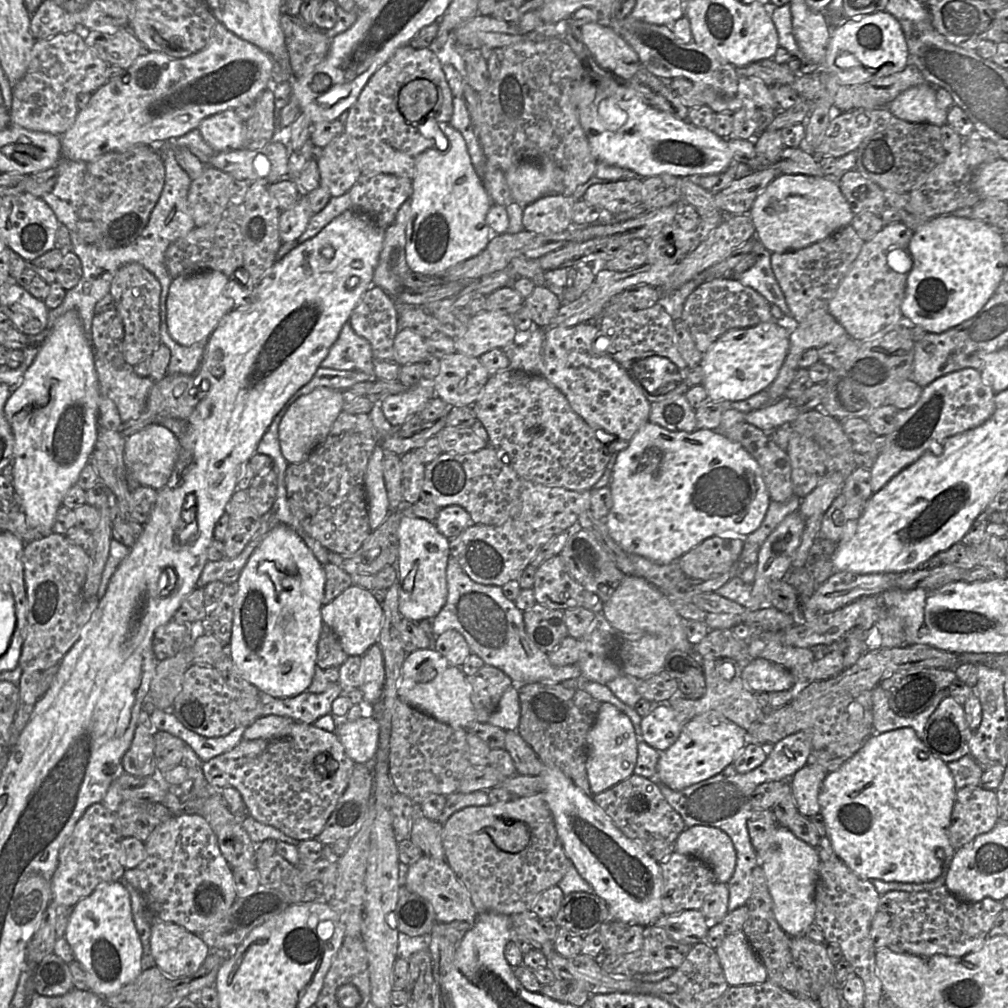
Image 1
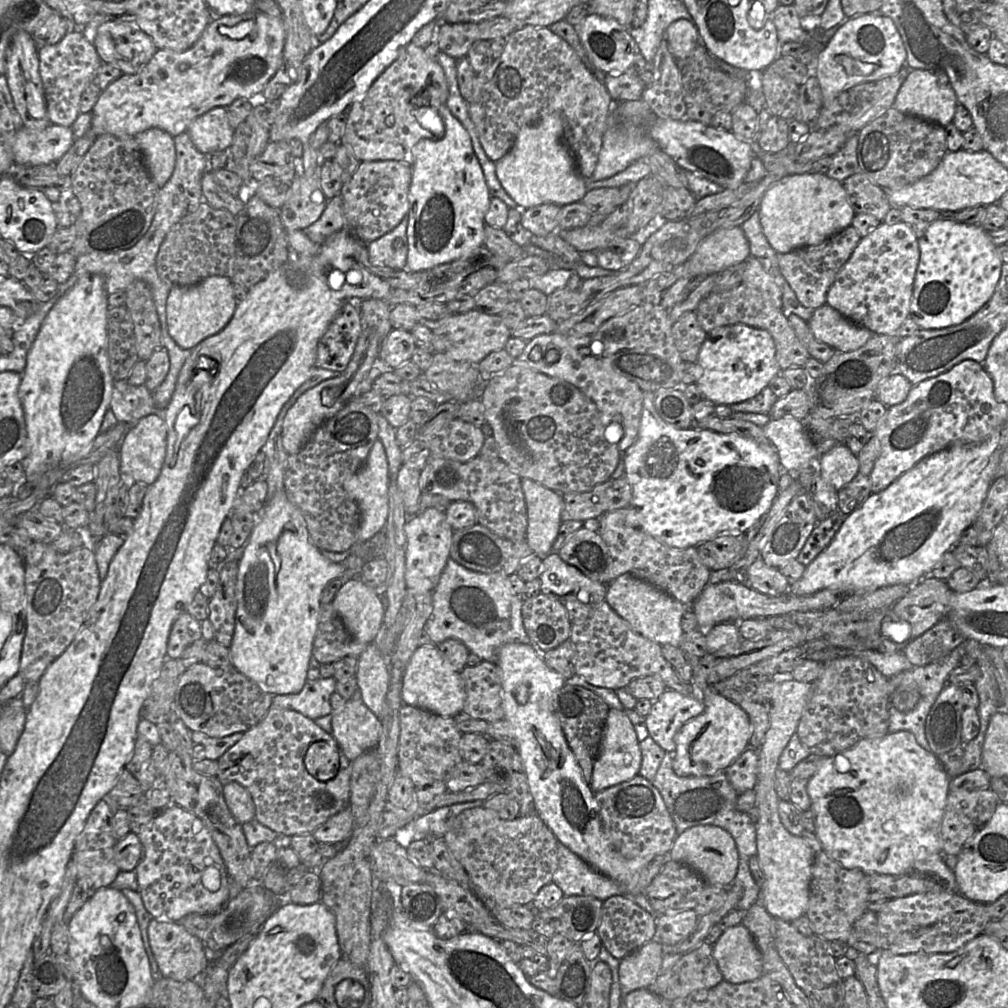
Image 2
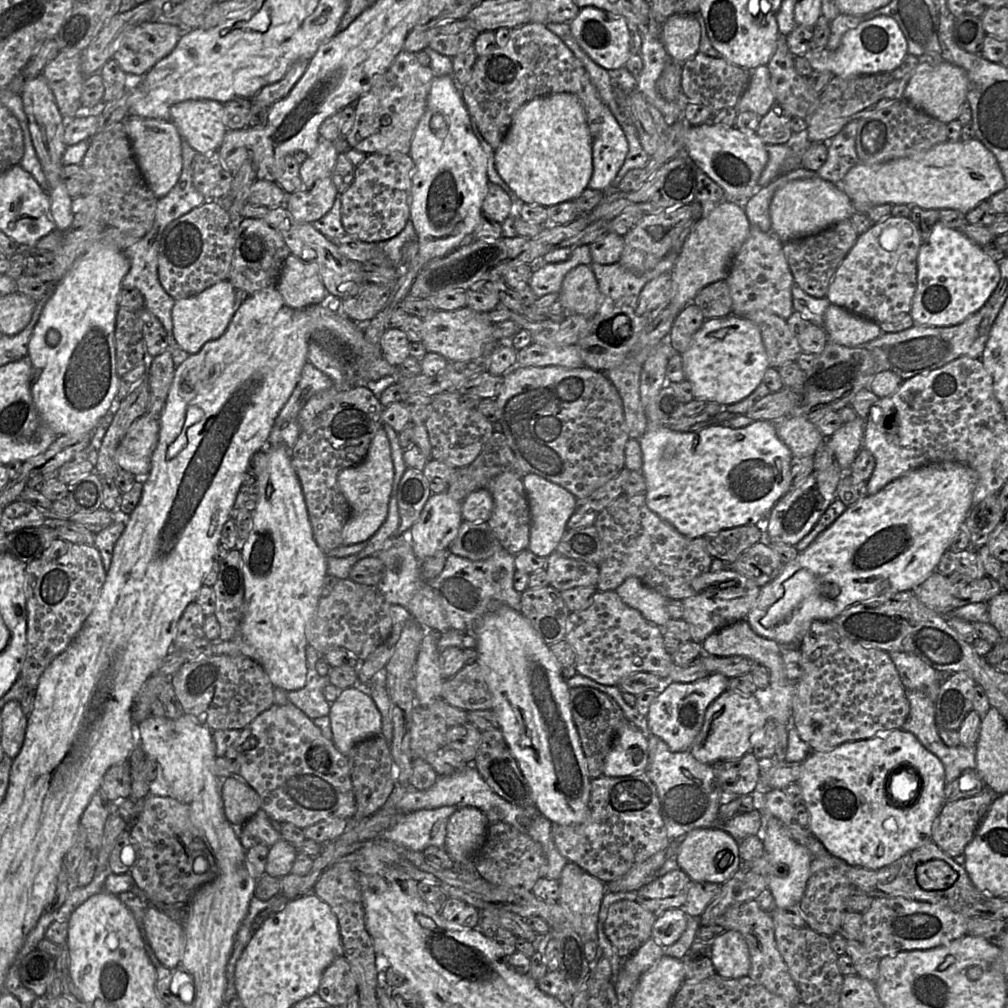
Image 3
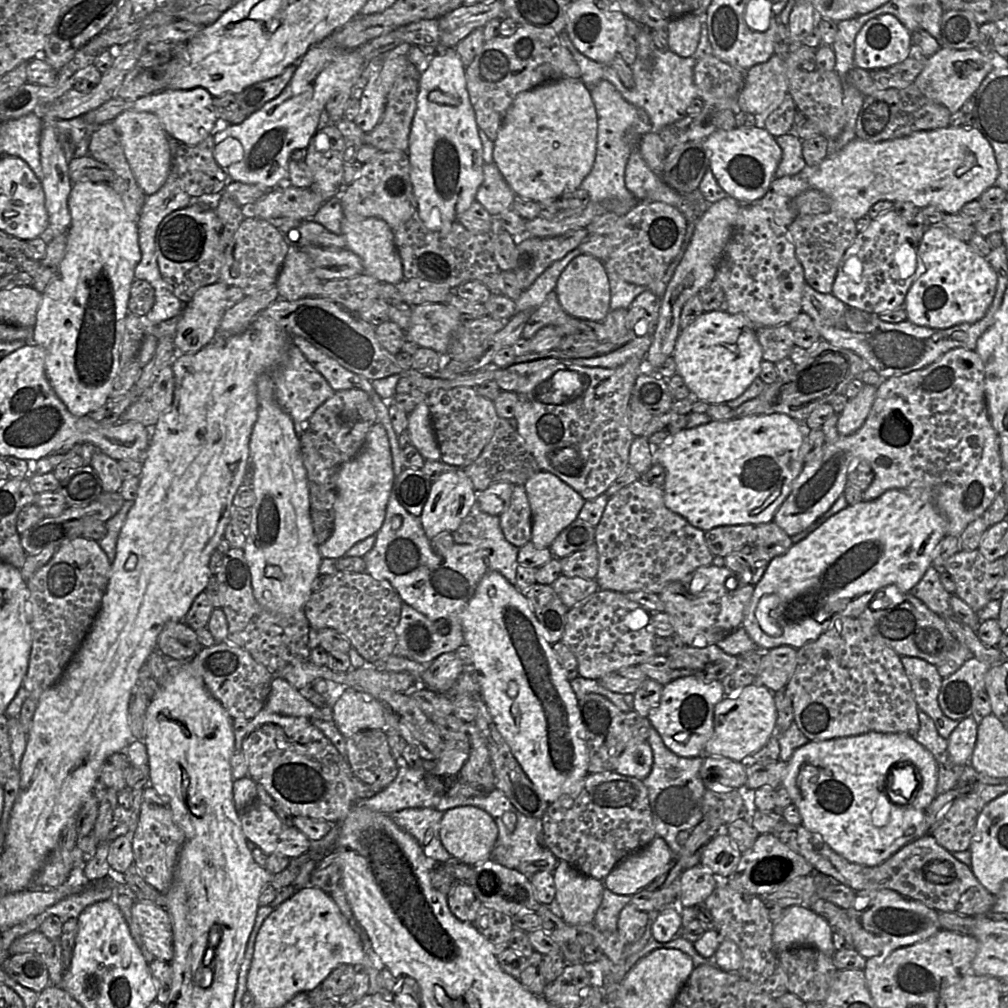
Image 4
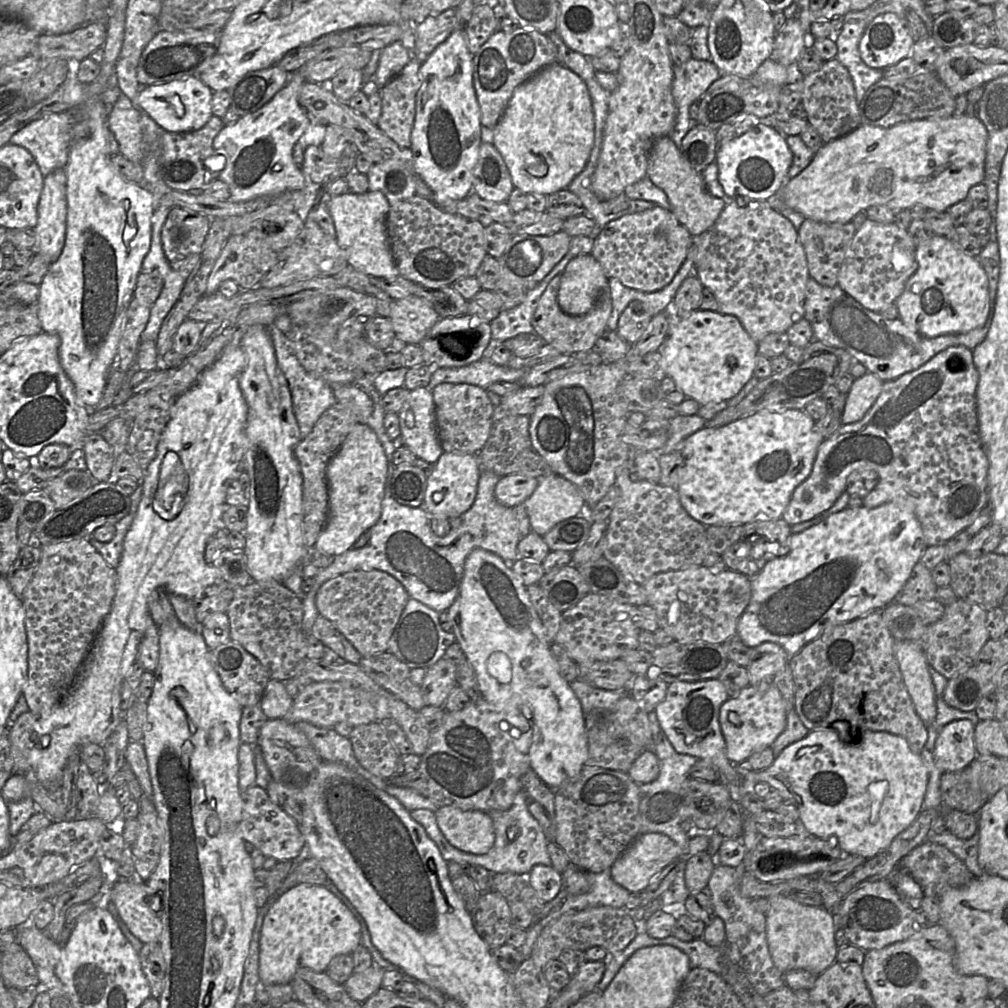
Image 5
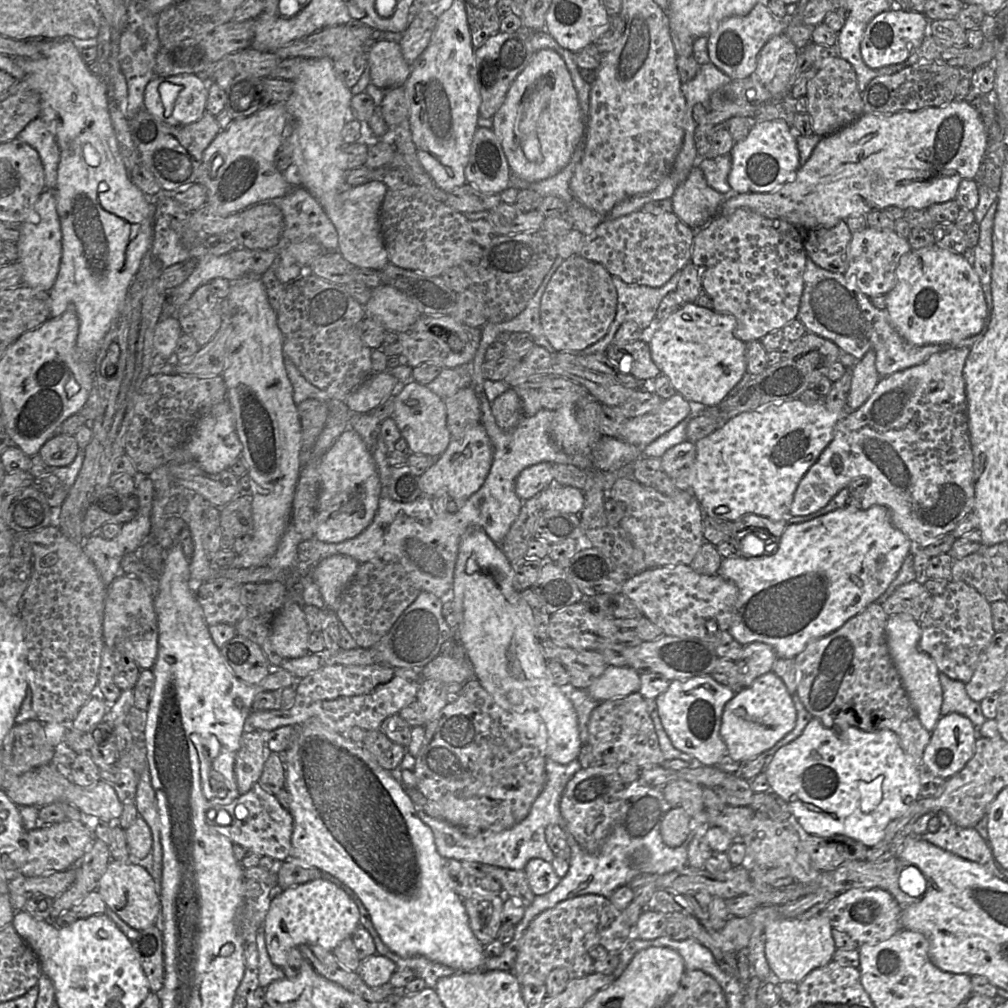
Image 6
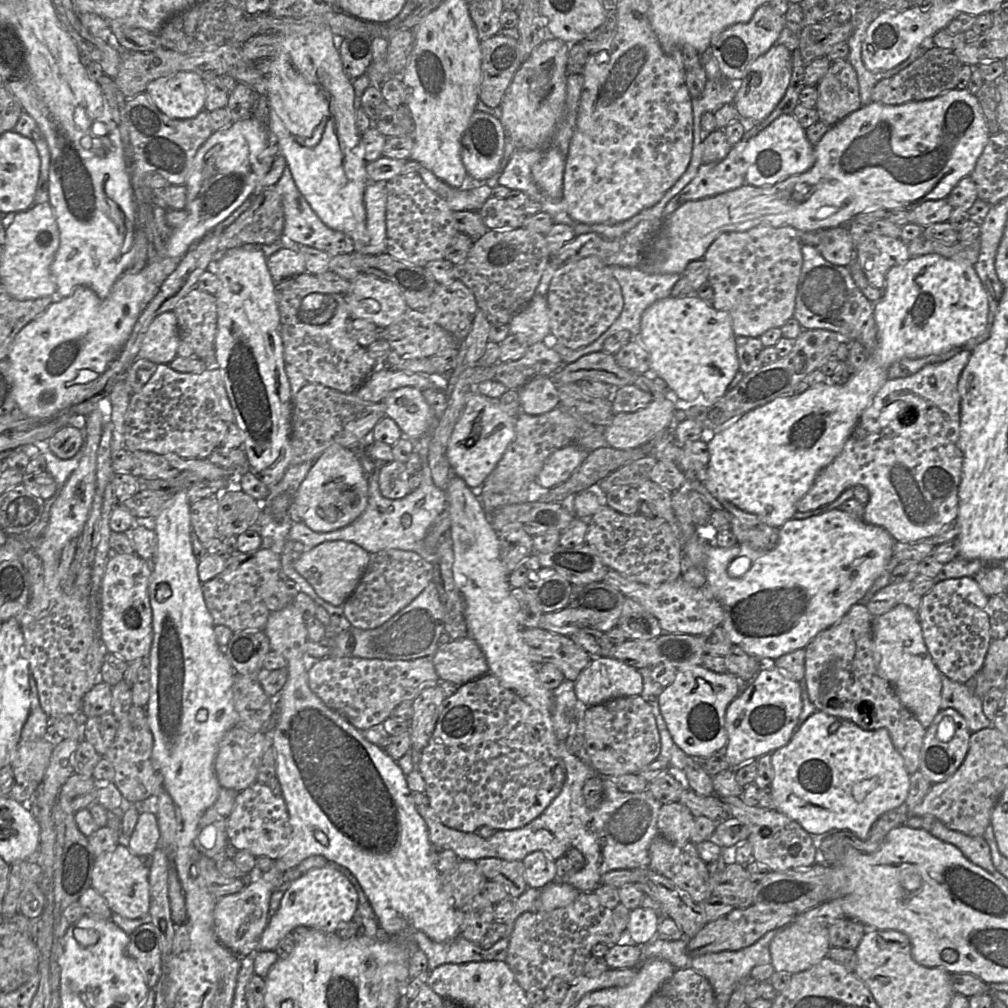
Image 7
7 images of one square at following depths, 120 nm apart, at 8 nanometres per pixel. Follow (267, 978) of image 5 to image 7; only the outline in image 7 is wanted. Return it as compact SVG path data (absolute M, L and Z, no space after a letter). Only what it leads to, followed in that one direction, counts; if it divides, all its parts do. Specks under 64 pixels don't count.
M329 863L325 867L314 868L293 881L284 892L278 910L269 918L257 951L275 950L279 942L296 927L305 926L323 933L335 933L341 923L351 921L358 907L358 894L349 878L340 870L340 866Z

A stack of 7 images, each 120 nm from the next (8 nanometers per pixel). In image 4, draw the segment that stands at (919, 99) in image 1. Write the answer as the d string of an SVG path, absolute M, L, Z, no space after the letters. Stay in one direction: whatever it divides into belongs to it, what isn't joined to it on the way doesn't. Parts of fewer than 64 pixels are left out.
M940 48L928 58L914 84L925 96L945 106L952 114L959 111L969 97L974 96L984 78L994 68L992 59L993 53L984 54L978 49Z

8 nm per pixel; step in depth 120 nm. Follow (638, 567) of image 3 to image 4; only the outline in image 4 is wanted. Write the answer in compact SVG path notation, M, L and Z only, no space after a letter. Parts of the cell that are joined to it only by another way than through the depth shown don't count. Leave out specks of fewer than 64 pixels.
M639 480L609 498L601 520L595 527L595 544L599 560L595 580L599 590L621 593L642 591L660 594L668 584L682 580L699 567L711 565L714 558L707 546L705 532L666 506L663 488L646 486Z

